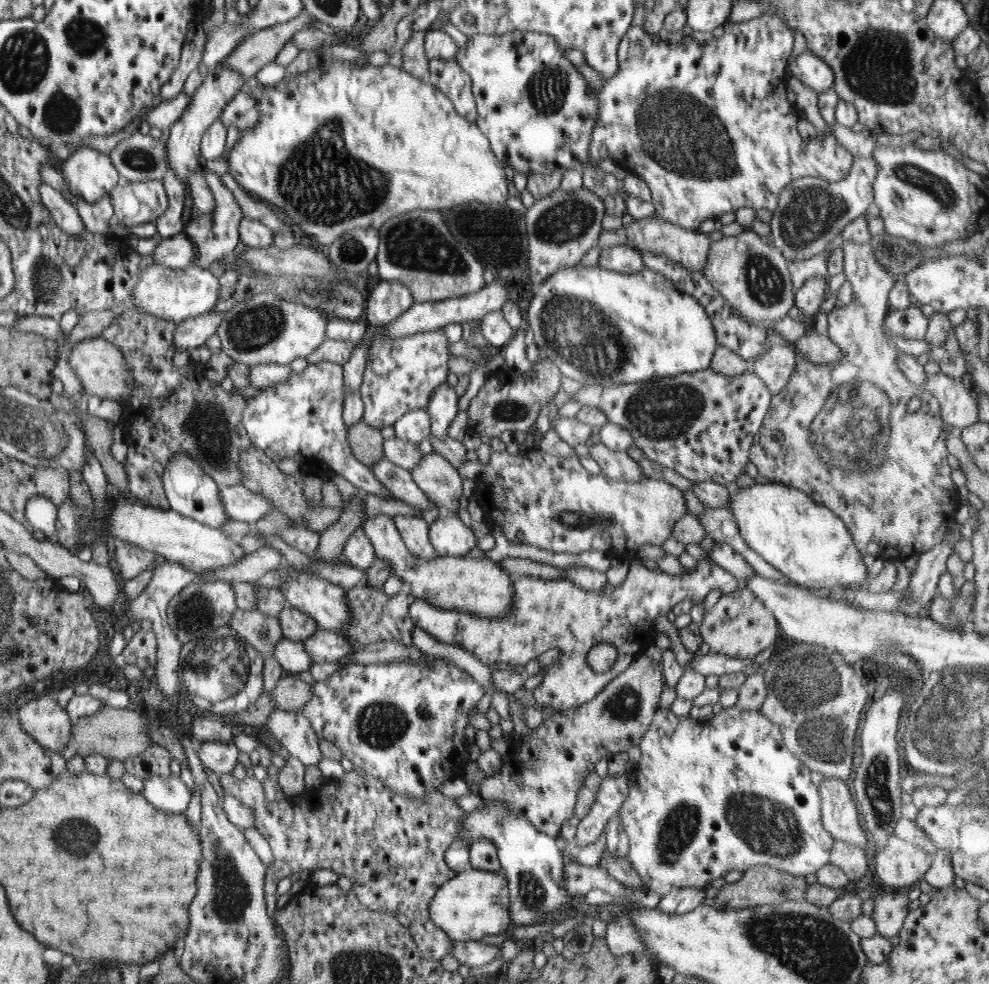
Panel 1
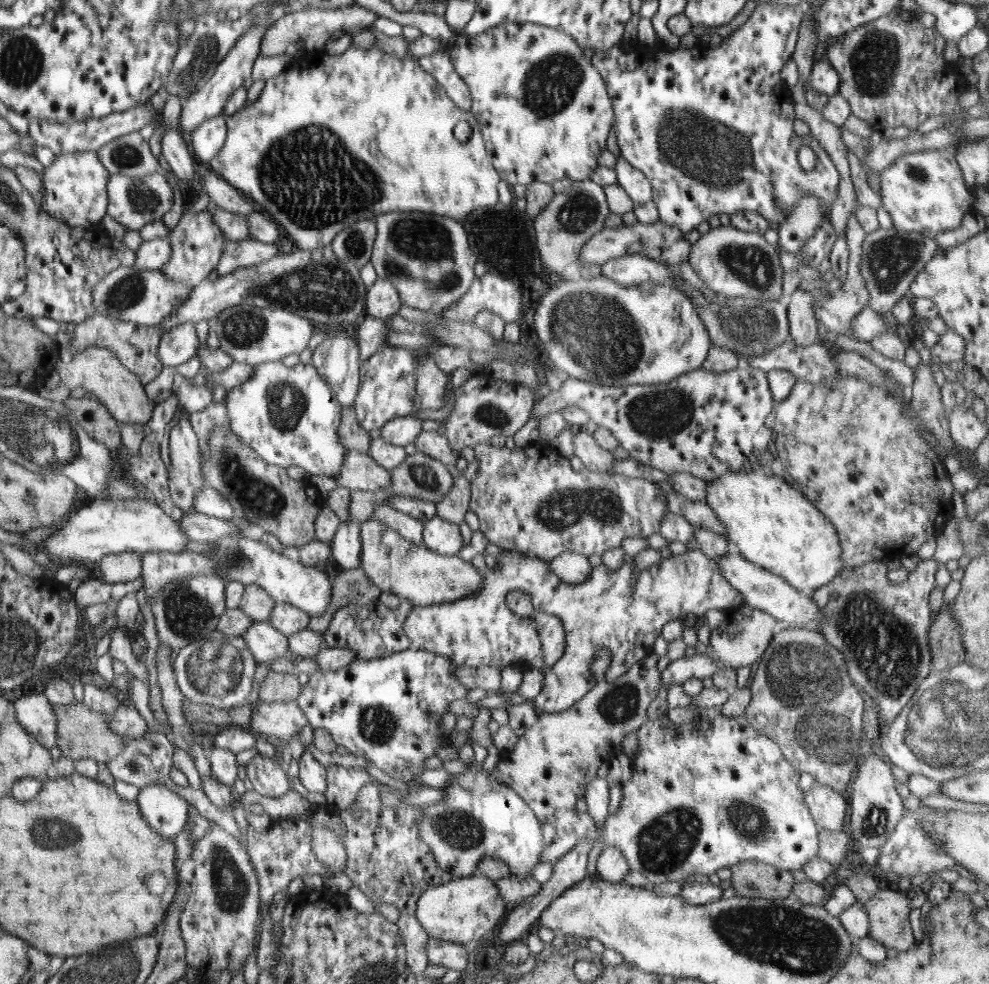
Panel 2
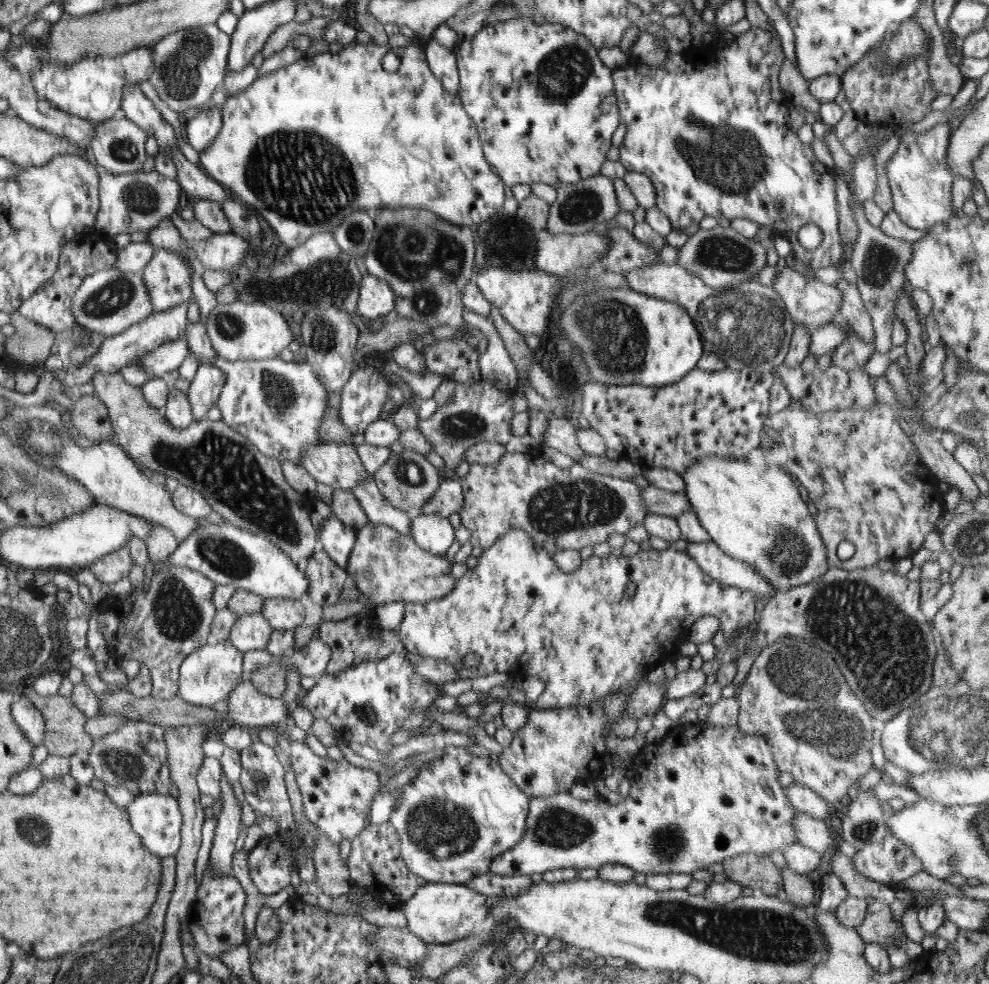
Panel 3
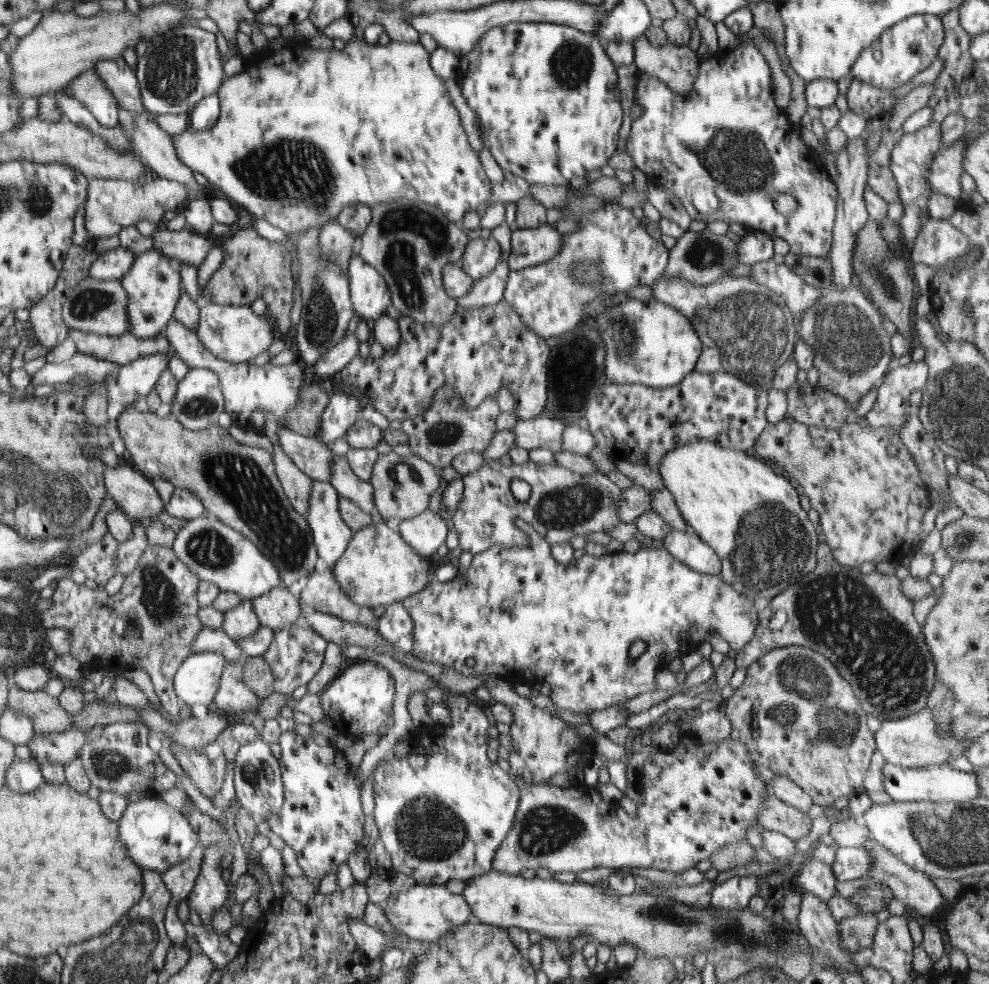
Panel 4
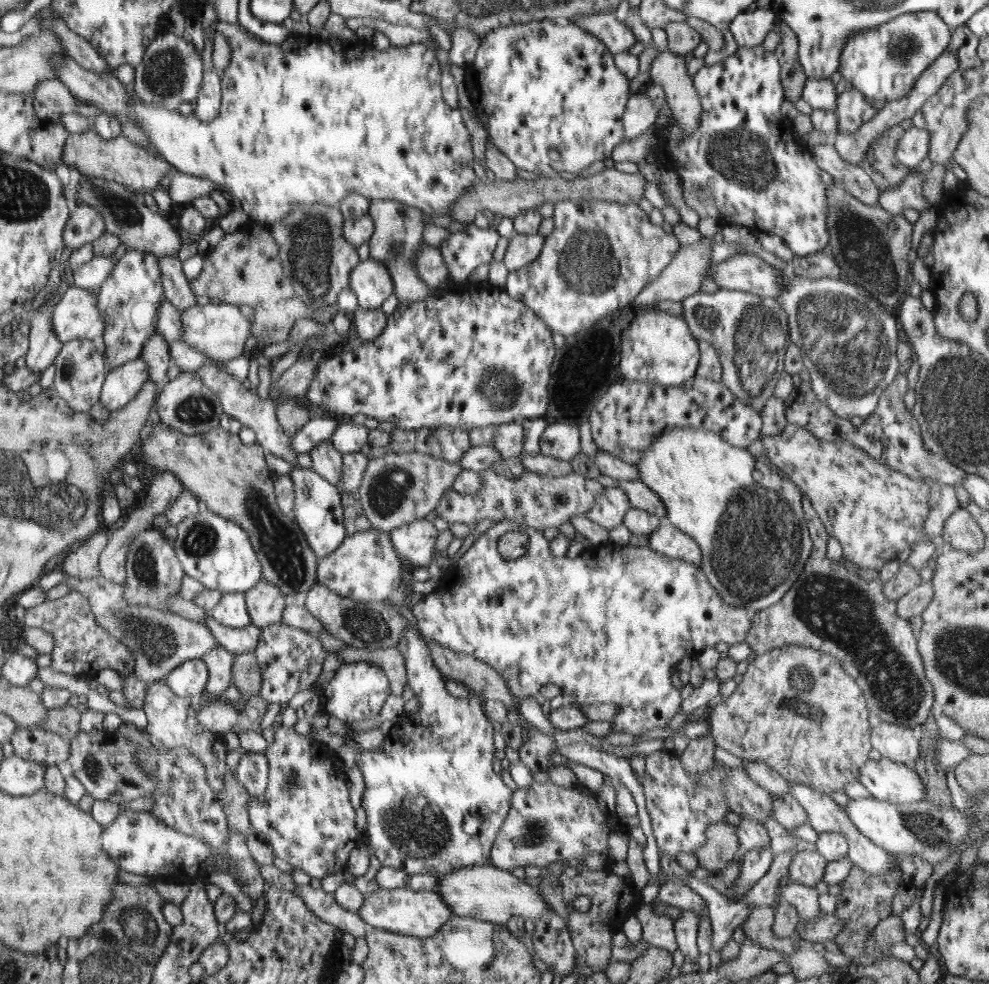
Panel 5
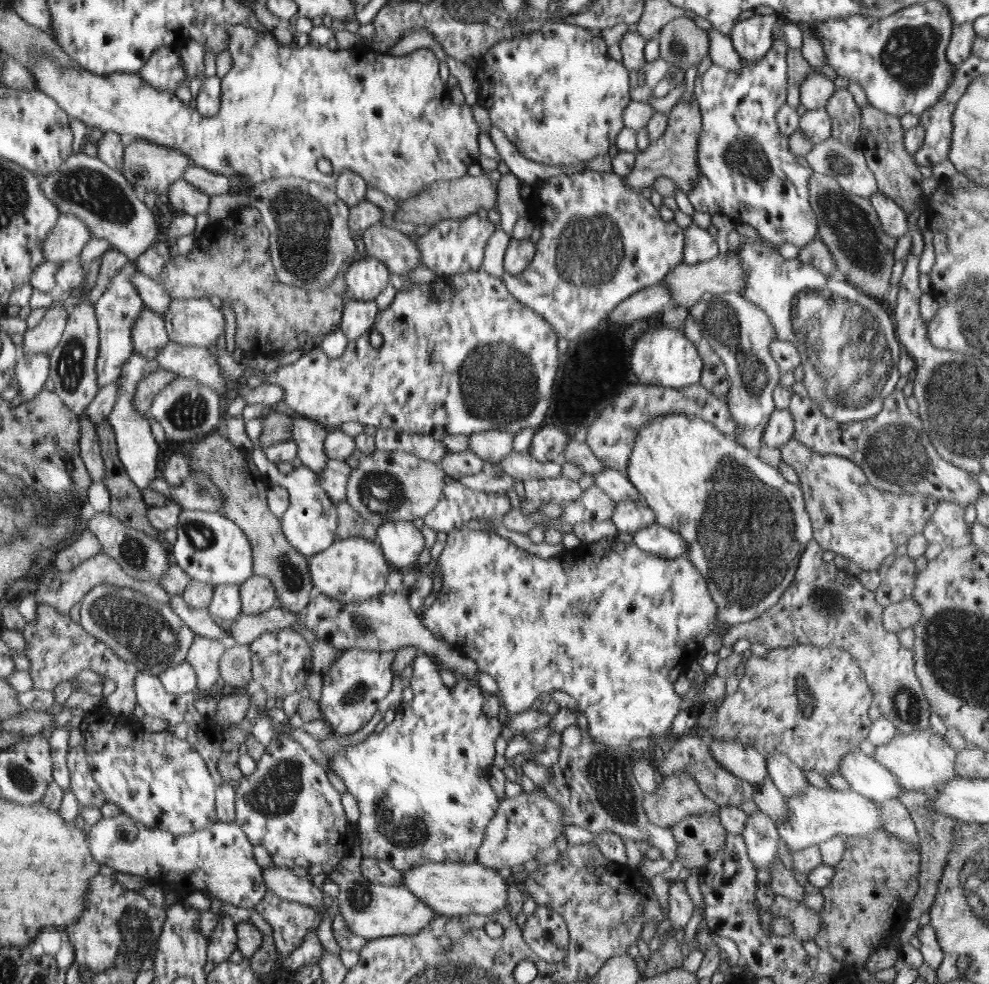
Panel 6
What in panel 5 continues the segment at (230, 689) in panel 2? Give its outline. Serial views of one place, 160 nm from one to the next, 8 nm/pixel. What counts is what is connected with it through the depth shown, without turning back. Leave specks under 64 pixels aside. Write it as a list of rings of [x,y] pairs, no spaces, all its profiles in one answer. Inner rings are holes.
[[[202,659],[183,662],[167,675],[166,684],[181,697],[196,697],[206,688],[210,672]]]

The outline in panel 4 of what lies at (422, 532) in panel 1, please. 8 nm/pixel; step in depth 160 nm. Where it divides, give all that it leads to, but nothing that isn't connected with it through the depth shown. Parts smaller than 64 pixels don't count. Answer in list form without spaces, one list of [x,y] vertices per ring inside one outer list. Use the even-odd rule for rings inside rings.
[[[345,455],[333,456],[330,483],[340,497],[349,498],[364,512],[371,513],[372,518],[382,520],[375,505],[374,487],[370,481],[362,480],[354,474]]]

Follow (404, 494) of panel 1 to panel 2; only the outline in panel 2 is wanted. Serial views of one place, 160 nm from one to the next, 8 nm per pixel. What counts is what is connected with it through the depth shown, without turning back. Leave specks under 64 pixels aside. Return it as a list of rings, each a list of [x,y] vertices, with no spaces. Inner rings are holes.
[[[347,449],[343,466],[334,476],[338,486],[348,490],[378,491],[392,484],[391,470],[379,465],[369,454]]]

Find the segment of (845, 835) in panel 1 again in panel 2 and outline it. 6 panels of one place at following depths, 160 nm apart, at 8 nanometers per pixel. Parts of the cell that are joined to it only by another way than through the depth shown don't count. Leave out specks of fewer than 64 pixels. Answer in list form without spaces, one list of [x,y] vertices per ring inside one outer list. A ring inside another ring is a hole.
[[[814,784],[804,793],[804,806],[808,806],[818,828],[847,831],[847,796],[824,784]]]

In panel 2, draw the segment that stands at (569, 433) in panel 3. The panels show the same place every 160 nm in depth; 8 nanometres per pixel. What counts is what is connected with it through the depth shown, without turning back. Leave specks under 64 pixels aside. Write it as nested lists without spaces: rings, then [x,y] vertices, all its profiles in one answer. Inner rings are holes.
[[[583,428],[574,430],[575,455],[582,460],[586,469],[596,470],[600,473],[612,473],[612,466],[616,458],[612,451],[603,449],[593,437]]]

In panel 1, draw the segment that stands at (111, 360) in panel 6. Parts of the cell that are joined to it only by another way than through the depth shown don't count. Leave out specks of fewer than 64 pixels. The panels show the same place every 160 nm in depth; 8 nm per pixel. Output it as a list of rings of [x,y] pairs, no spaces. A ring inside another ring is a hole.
[[[205,169],[204,175],[216,201],[215,209],[207,214],[196,215],[192,220],[186,222],[187,226],[183,229],[193,240],[191,243],[194,243],[197,248],[195,264],[192,267],[211,270],[218,260],[224,258],[229,252],[233,252],[242,242],[242,238],[239,236],[239,226],[244,216],[239,201],[236,200],[231,189],[223,183],[221,176],[207,169]]]

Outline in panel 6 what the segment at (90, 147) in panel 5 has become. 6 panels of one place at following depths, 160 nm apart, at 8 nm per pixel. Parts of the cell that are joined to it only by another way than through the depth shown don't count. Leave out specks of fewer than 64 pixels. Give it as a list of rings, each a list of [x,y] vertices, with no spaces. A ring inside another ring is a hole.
[[[135,139],[123,145],[123,167],[121,174],[133,186],[138,195],[142,198],[146,192],[161,194],[169,189],[175,180],[182,179],[186,170],[192,166],[190,156],[174,148],[154,144],[144,139]]]

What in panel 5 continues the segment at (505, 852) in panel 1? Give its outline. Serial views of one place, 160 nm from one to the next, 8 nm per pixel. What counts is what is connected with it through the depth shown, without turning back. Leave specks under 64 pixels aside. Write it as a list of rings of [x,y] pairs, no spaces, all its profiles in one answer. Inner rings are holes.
[[[404,603],[399,612],[409,627],[403,630],[395,646],[401,652],[401,660],[407,670],[406,683],[414,690],[420,701],[418,712],[402,714],[390,732],[385,735],[379,748],[362,752],[355,768],[360,770],[365,783],[361,806],[368,820],[369,844],[376,852],[382,866],[403,870],[406,874],[441,876],[461,868],[491,864],[491,850],[496,836],[506,819],[512,803],[512,790],[504,784],[501,776],[493,771],[494,722],[485,713],[485,698],[471,694],[462,699],[448,693],[445,678],[434,664],[431,650],[421,635],[416,617]],[[476,816],[481,825],[476,834],[466,834],[462,825],[464,818]]]

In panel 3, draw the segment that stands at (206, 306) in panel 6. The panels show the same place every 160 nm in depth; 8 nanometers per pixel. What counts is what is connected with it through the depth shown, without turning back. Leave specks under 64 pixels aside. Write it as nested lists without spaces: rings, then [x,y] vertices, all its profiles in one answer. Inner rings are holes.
[[[219,303],[206,317],[205,327],[215,354],[226,361],[274,359],[293,341],[284,316],[263,303]]]

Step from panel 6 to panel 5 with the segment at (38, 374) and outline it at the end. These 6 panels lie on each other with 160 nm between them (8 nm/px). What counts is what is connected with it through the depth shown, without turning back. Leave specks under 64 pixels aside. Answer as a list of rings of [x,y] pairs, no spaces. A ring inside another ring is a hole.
[[[56,295],[46,306],[38,308],[33,314],[30,328],[30,346],[25,356],[26,366],[35,373],[40,373],[51,364],[63,351],[63,343],[52,332],[52,311],[60,301]]]

